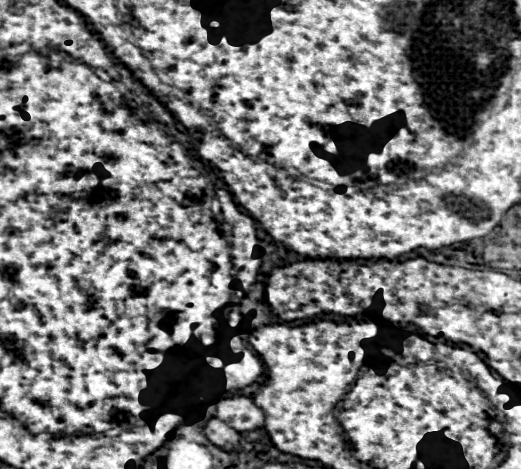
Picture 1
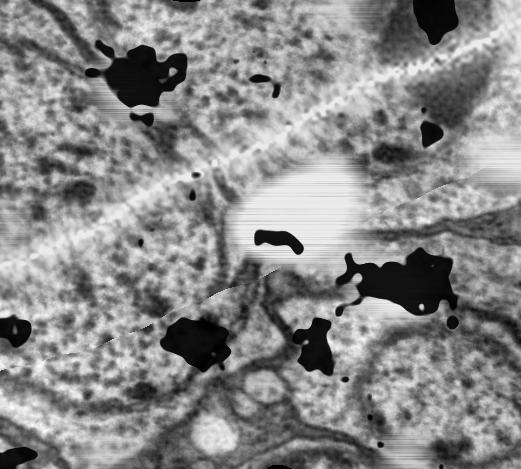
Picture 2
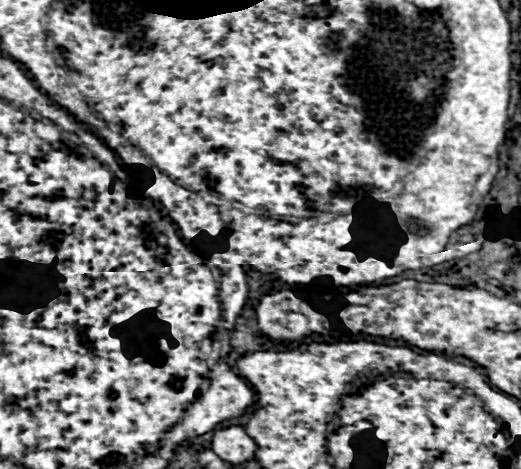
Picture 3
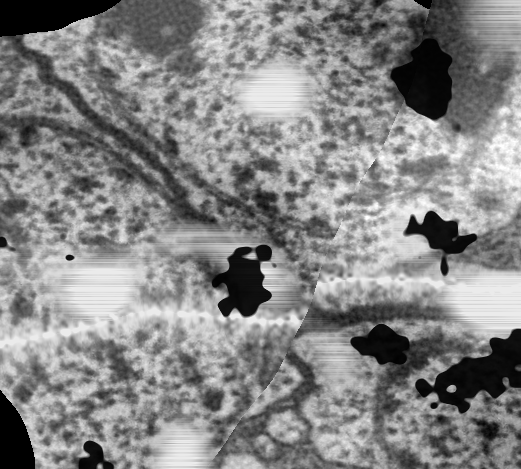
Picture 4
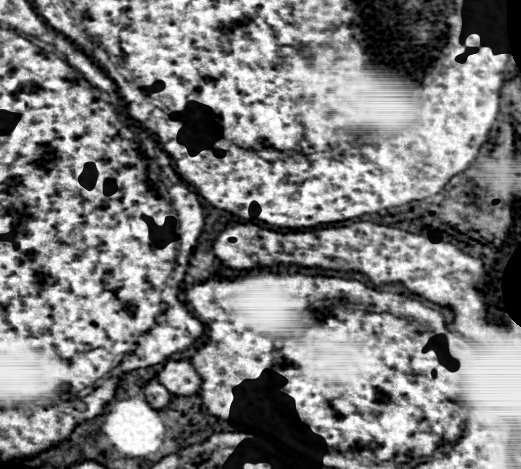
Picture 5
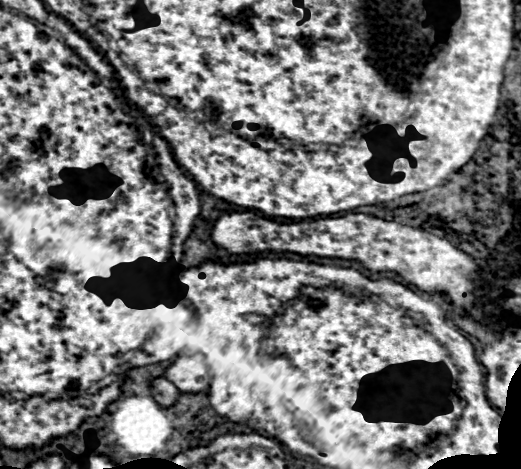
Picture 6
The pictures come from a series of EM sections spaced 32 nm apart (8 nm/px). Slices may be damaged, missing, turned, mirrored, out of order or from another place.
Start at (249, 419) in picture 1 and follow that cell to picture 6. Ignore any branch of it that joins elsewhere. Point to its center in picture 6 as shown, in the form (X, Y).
(190, 375)

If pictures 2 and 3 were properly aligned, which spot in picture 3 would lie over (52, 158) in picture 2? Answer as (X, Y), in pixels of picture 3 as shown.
(22, 209)

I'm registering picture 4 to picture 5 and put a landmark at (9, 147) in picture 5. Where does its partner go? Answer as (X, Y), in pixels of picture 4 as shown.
(66, 244)

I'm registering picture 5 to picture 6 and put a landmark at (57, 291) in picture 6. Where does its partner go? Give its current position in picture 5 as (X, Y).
(45, 295)

